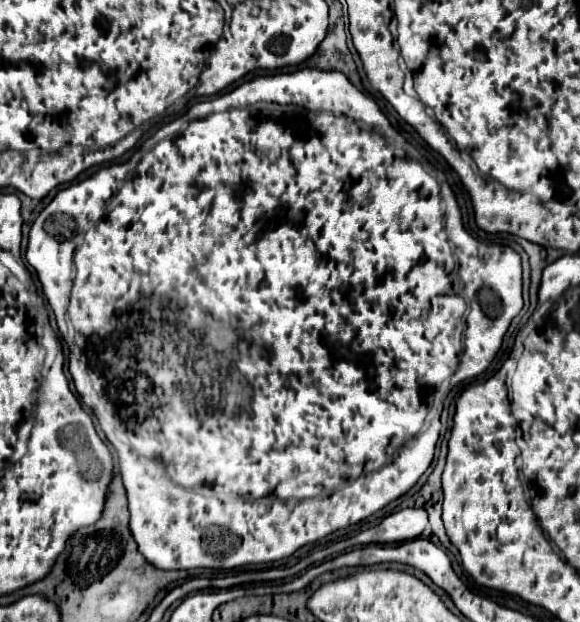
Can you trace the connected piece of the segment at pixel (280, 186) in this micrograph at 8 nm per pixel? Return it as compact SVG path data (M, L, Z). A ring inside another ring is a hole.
M303 68L302 71L296 71L296 73L254 77L252 81L242 83L236 89L232 89L232 91L228 91L228 93L212 99L212 101L196 103L184 117L164 125L154 135L154 139L148 141L150 145L146 143L140 149L140 155L136 151L134 157L128 163L104 167L104 169L96 171L94 175L90 175L84 181L78 181L78 183L68 185L66 189L60 189L56 193L56 197L42 209L42 213L32 223L30 237L28 237L28 249L26 249L26 259L28 259L28 263L38 273L38 279L42 283L42 291L44 291L52 311L56 313L56 321L58 321L58 325L62 329L60 333L62 335L68 333L68 331L64 331L66 329L66 317L72 323L74 335L68 335L68 339L64 337L64 341L70 347L70 367L68 369L70 369L74 387L80 393L82 401L96 413L102 431L106 431L106 439L118 451L120 475L122 475L122 483L124 483L124 487L128 491L130 529L132 529L132 535L134 535L134 539L138 543L138 549L144 555L144 559L148 563L152 563L154 567L166 571L188 570L194 569L194 567L210 567L210 569L229 571L246 565L279 561L284 559L284 557L290 557L302 545L314 543L314 541L330 535L336 529L344 529L344 527L348 527L352 523L358 523L358 521L370 517L372 513L380 511L390 501L398 499L400 495L404 495L406 491L410 491L416 485L416 481L422 477L422 473L428 469L428 465L430 465L430 461L434 457L436 443L440 436L441 422L439 419L443 410L444 400L448 391L455 386L452 385L452 379L448 379L448 377L452 377L456 373L460 363L486 363L486 369L488 369L488 365L492 363L492 359L496 357L496 353L502 347L500 345L500 337L504 339L504 335L506 335L506 331L510 327L512 317L516 317L520 313L520 309L522 309L522 267L520 267L520 255L512 247L506 247L506 245L486 245L486 243L480 243L478 239L474 239L472 235L466 233L466 229L462 225L462 213L460 213L456 195L447 182L445 174L435 167L430 167L430 171L425 171L422 163L410 159L404 153L404 149L402 149L402 143L405 140L402 134L390 125L390 121L382 115L378 105L370 97L362 95L350 83L350 79L344 73L340 73L340 71ZM70 255L72 255L72 263L76 267L84 265L84 267L78 267L82 271L76 271L74 277L72 277L74 289L70 289ZM118 323L120 323L120 327L124 331L124 333L120 333L124 337L122 339L124 359L118 359L120 339L118 339L118 343L114 343L114 337L118 337ZM90 373L96 373L96 375L100 375L104 379L102 393L92 389ZM154 433L156 433L156 467L154 467Z

